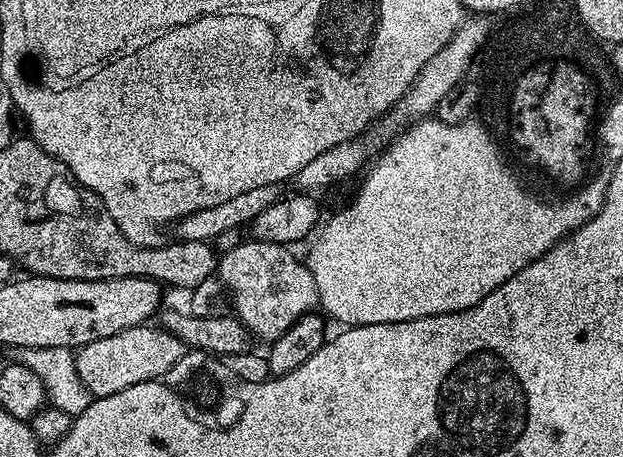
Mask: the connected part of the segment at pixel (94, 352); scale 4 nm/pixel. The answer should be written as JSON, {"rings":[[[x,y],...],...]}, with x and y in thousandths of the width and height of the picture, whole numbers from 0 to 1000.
{"rings":[[[231,707],[207,716],[191,731],[159,740],[124,764],[124,821],[130,821],[130,838],[136,838],[148,871],[188,864],[188,856],[201,856],[201,847],[213,847],[213,838],[266,827],[271,803],[300,772],[302,761],[289,737],[260,716],[247,720],[244,711]]]}

